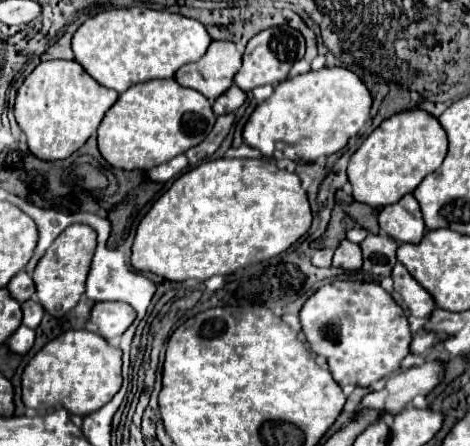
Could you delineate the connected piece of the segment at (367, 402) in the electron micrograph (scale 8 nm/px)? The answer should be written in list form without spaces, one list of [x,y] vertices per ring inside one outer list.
[[[432,360],[420,366],[414,366],[404,374],[392,374],[386,380],[384,390],[370,392],[368,396],[364,396],[358,410],[376,408],[376,410],[386,410],[386,414],[398,414],[416,394],[432,392],[442,372],[444,372],[444,366]]]

